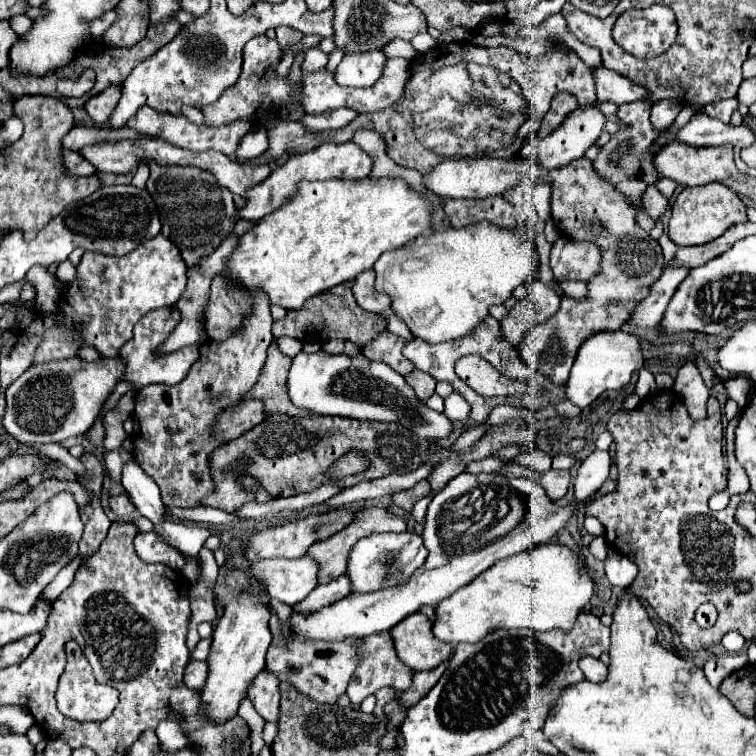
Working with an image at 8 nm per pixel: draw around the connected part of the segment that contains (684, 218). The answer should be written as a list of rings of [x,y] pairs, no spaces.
[[[707,184],[697,188],[685,188],[673,206],[671,220],[669,220],[669,238],[677,246],[701,246],[719,238],[729,226],[747,220],[747,204],[739,198],[737,192],[729,190],[723,184]]]

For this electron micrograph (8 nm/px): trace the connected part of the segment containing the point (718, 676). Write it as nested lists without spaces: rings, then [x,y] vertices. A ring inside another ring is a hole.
[[[739,652],[739,654],[727,654],[727,656],[711,656],[703,670],[705,670],[705,678],[715,686],[719,688],[719,684],[735,670],[743,668],[747,664],[747,654],[745,652]]]

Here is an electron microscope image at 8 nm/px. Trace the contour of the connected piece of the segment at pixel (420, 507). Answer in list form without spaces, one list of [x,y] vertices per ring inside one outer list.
[[[431,493],[428,496],[421,498],[419,502],[415,502],[415,506],[413,506],[413,512],[411,512],[411,516],[415,518],[415,522],[417,522],[417,524],[421,524],[421,526],[425,524],[425,512],[427,512],[427,508],[435,494],[437,493]]]

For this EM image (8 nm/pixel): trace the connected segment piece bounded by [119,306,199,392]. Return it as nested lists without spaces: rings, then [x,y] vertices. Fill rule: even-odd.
[[[169,306],[169,308],[159,308],[159,310],[153,310],[149,314],[145,314],[137,326],[133,328],[133,338],[129,342],[125,342],[125,346],[121,346],[119,350],[119,358],[125,362],[125,372],[123,372],[123,378],[125,382],[131,384],[133,392],[139,392],[141,388],[145,386],[151,386],[151,384],[167,384],[167,386],[173,386],[177,382],[181,382],[191,364],[195,362],[197,354],[199,354],[199,346],[187,346],[187,348],[181,348],[179,352],[175,354],[167,354],[167,356],[155,356],[155,350],[163,344],[163,340],[169,336],[169,332],[177,326],[179,322],[179,310],[177,306]]]

